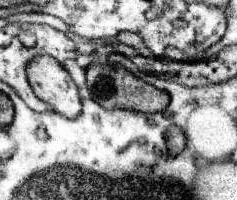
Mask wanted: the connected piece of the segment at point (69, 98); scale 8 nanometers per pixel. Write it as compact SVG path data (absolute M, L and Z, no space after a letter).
M36 56L36 60L28 62L26 68L28 82L34 94L50 104L56 112L74 118L80 114L80 98L78 88L72 82L70 74L50 56Z

